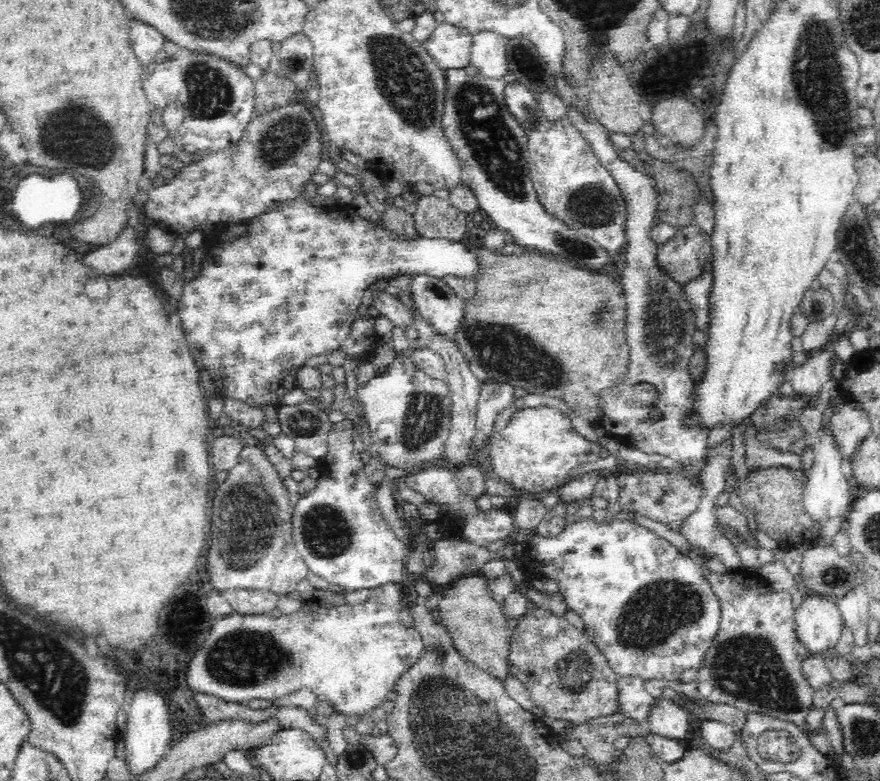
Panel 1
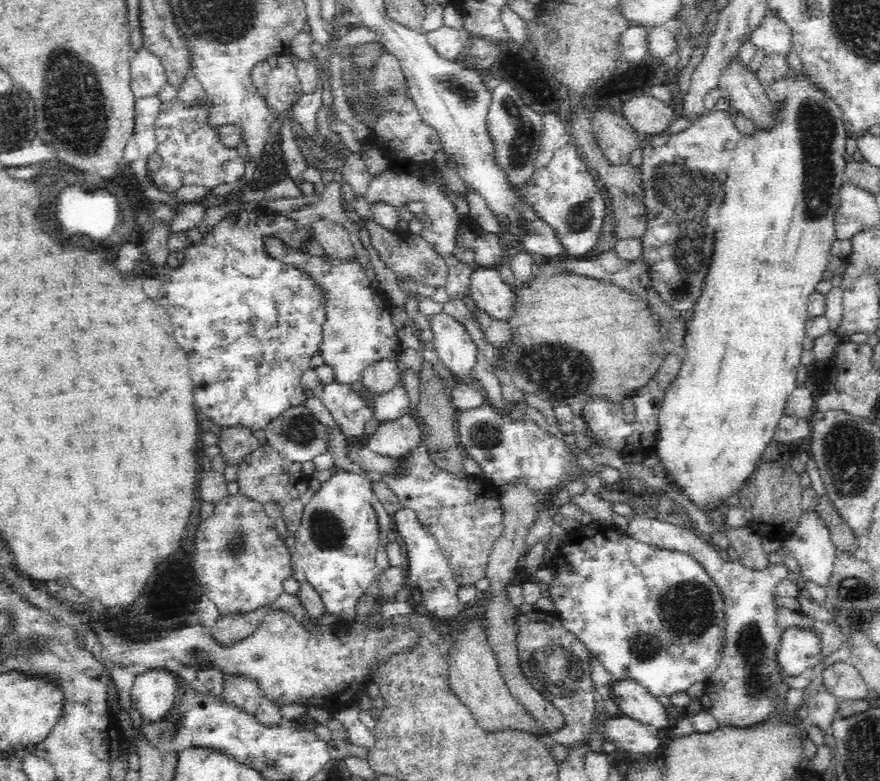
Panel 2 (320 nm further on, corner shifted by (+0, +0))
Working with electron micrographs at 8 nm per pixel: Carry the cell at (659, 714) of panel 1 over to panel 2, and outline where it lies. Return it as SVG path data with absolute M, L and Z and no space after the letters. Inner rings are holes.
M628 680L614 681L612 693L614 693L614 703L620 705L623 716L632 717L652 731L666 728L670 724L666 706L658 702L645 686Z

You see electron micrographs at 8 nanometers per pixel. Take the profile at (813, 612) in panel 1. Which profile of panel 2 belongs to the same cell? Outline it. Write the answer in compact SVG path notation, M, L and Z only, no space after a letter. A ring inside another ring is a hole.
M786 628L778 646L778 661L786 676L805 675L821 660L822 639L812 628Z

